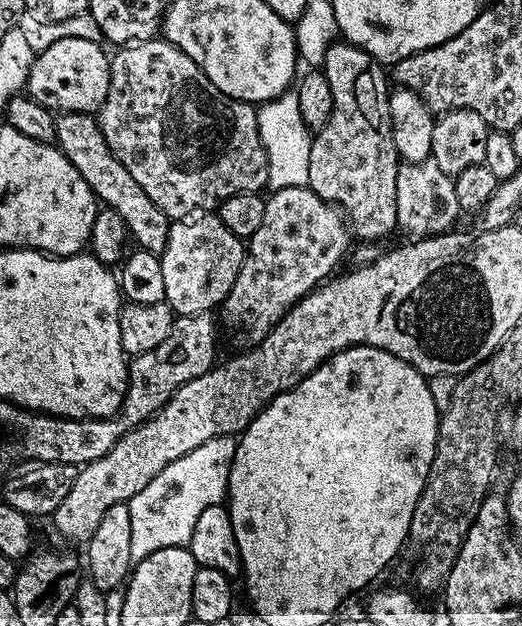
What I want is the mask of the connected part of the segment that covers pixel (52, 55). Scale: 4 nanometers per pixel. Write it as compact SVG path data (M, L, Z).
M77 37L58 39L41 53L35 54L29 67L27 96L42 107L60 113L92 113L99 110L108 90L109 54L99 49L96 41Z

